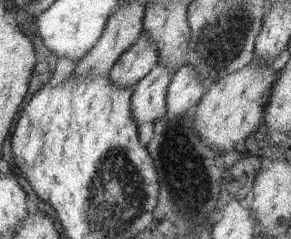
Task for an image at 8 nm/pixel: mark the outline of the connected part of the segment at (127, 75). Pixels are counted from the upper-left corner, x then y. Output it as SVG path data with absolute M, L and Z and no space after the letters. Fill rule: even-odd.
M144 32L133 46L124 51L111 67L109 78L118 86L136 85L158 63L158 48Z

